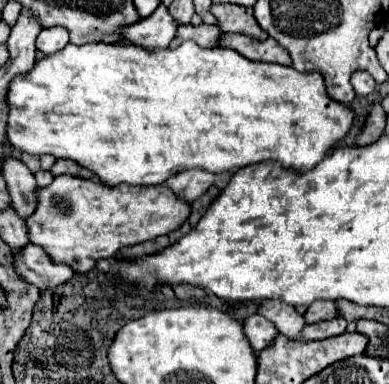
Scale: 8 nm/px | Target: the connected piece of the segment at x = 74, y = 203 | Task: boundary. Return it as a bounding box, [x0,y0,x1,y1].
[25,175,189,273]

